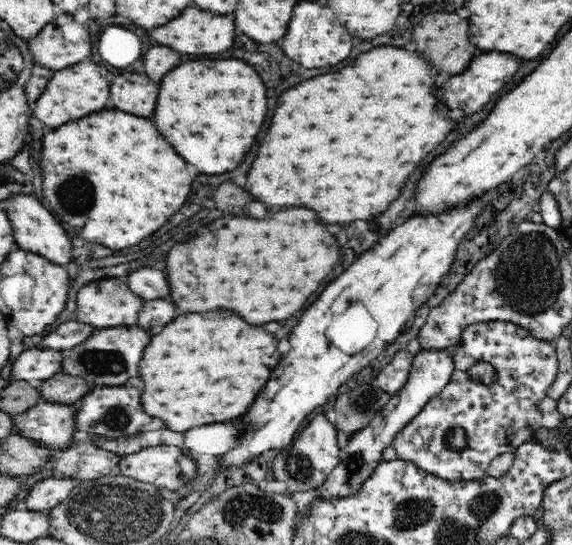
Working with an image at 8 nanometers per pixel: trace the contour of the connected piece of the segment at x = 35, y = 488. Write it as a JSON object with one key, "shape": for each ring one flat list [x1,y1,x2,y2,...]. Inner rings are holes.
{"shape":[[43,478,29,488,22,502,27,511,40,513,42,510,59,505,61,500,65,500,71,494,76,483,76,480]]}

